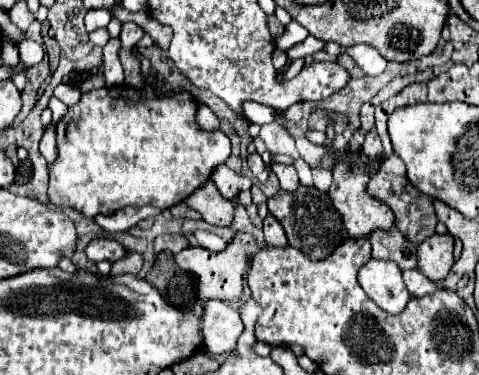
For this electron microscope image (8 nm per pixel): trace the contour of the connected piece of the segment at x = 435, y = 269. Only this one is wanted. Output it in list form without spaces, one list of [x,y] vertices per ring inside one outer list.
[[[434,234],[426,238],[418,246],[418,268],[430,278],[430,280],[442,280],[452,264],[452,248],[454,248],[454,238],[450,234]]]

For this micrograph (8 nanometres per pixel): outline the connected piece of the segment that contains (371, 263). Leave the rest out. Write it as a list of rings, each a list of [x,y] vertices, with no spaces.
[[[368,260],[358,272],[358,282],[366,296],[388,314],[402,312],[410,300],[402,270],[392,260]]]

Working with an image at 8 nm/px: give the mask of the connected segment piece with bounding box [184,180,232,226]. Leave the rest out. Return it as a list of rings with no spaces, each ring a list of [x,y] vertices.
[[[208,180],[202,188],[198,188],[184,202],[188,208],[198,210],[204,216],[204,220],[208,220],[210,224],[226,226],[232,220],[232,204],[218,192],[214,180]]]

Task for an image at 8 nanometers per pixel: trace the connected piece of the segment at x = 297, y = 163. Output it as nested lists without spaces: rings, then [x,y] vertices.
[[[294,160],[292,166],[296,168],[302,184],[312,184],[312,170],[310,170],[310,166],[304,160]]]

